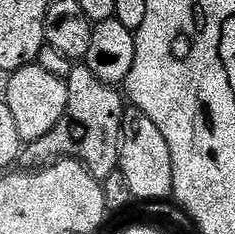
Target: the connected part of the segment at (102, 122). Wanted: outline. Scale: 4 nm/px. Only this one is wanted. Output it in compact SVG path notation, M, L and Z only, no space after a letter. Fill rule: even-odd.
M75 65L65 81L68 109L64 109L64 117L52 133L40 137L40 141L25 144L20 156L21 166L41 169L60 159L77 159L90 170L94 179L107 179L118 170L118 146L122 144L122 122L127 108L123 92L117 86L100 81L100 77L84 65Z

